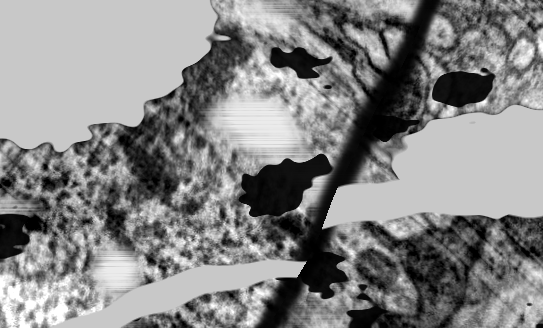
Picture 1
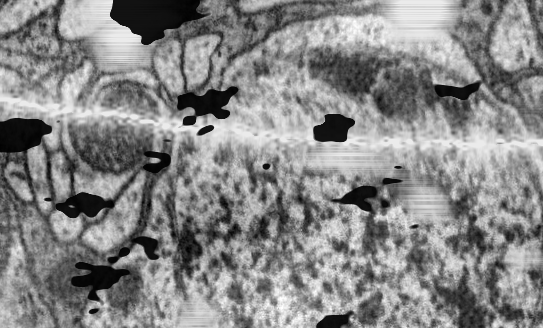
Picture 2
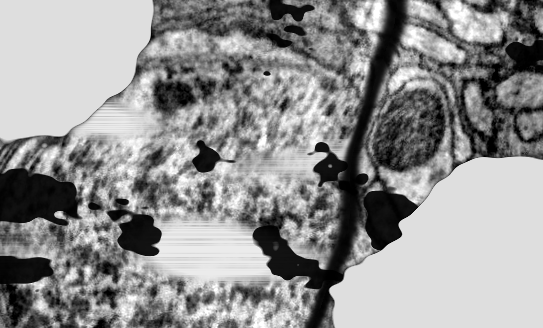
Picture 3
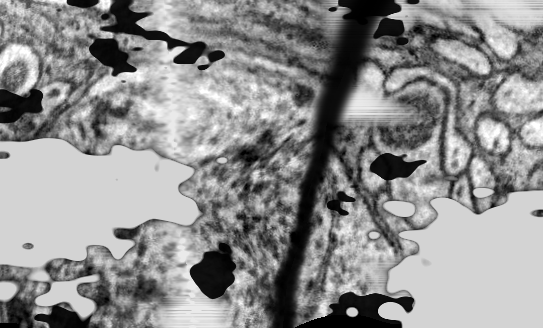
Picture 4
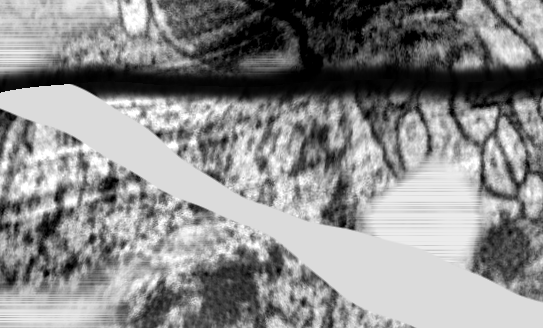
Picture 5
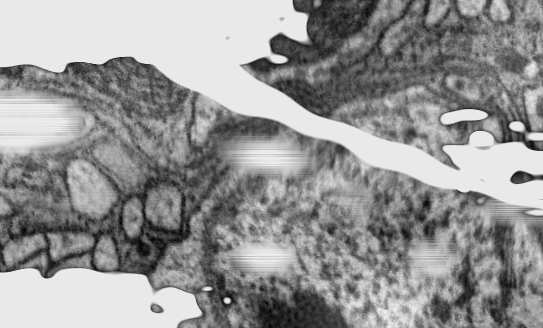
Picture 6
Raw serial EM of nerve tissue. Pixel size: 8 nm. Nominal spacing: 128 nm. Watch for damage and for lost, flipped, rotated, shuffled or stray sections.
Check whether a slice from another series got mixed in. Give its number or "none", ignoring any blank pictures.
none

